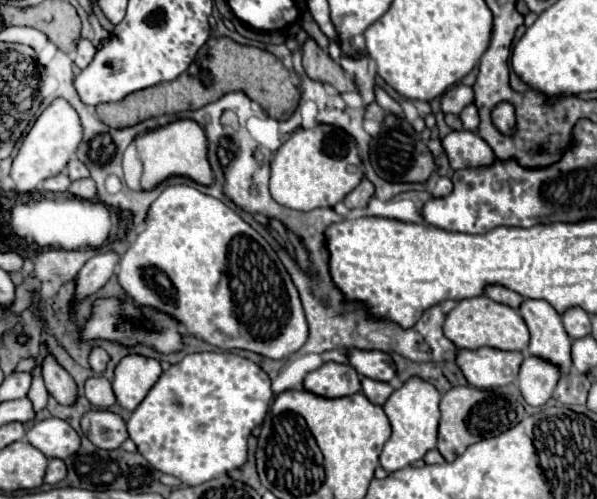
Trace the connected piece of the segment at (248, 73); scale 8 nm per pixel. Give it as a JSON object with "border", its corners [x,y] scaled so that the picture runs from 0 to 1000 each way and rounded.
{"border":[[[353,76],[330,104],[320,136],[313,136],[313,148],[300,152],[300,160],[260,168],[193,208],[166,208],[162,228],[169,244],[176,244],[183,257],[216,257],[246,236],[260,236],[273,228],[296,228],[307,220],[333,220],[367,200],[380,184],[404,184],[404,180],[420,200],[434,204],[437,216],[461,240],[487,236],[504,196],[504,184],[497,172],[497,148],[481,140],[467,116],[461,116],[457,108],[444,100],[424,96],[424,92],[404,92],[384,76]]]}

